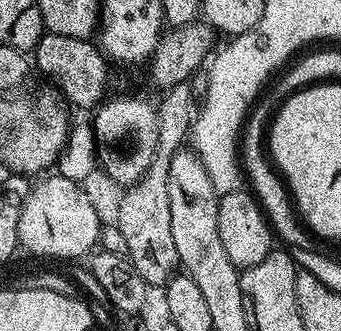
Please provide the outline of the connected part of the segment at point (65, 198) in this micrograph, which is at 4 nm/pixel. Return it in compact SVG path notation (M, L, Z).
M46 175L39 181L42 182L31 188L20 211L18 239L21 248L38 257L85 258L99 244L100 224L81 184L59 175Z

